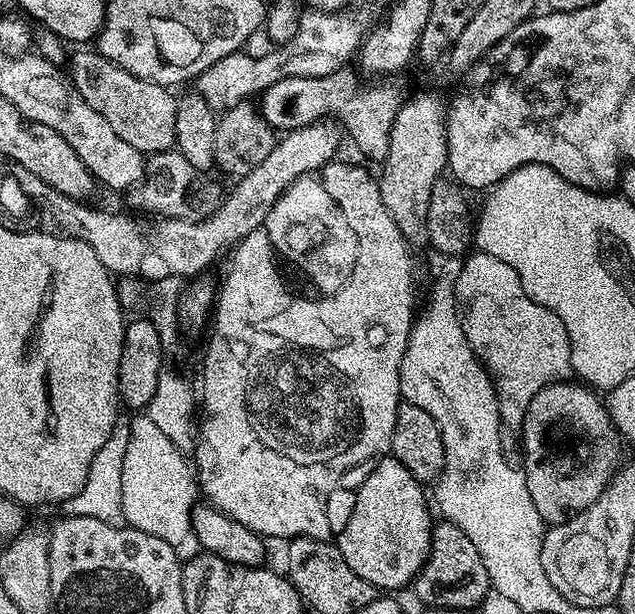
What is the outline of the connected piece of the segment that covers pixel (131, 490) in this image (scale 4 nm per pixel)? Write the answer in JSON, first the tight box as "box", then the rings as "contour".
{"box":[122,413,196,548],"contour":[[[138,413],[128,423],[128,439],[125,460],[122,463],[122,509],[125,524],[136,531],[158,536],[175,548],[181,548],[191,538],[192,508],[195,506],[193,493],[196,493],[196,479],[193,468],[185,454],[172,445],[170,439],[157,428],[146,413]]]}

